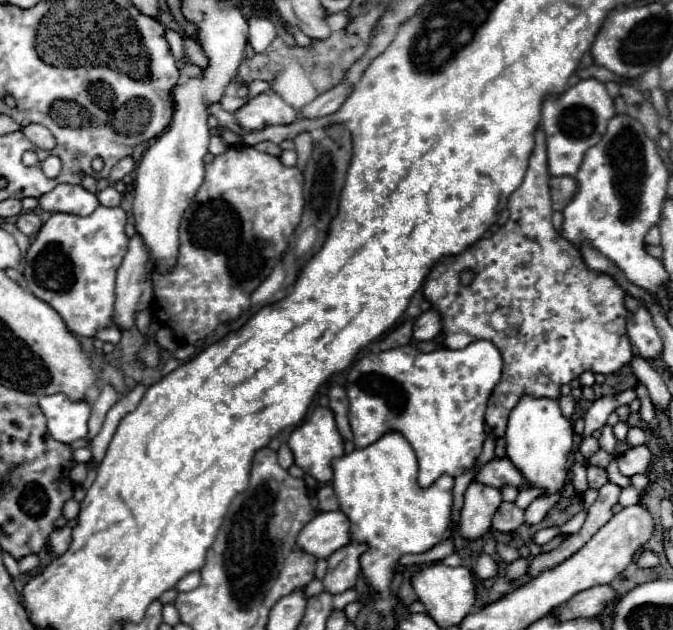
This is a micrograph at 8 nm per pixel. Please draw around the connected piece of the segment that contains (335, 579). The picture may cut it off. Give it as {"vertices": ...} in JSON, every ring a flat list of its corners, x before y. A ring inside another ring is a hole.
{"vertices":[[352,540,350,544,336,550,328,558,328,572,322,582,330,594,340,594,356,586,360,576,360,556,366,550,368,550,368,544]]}

